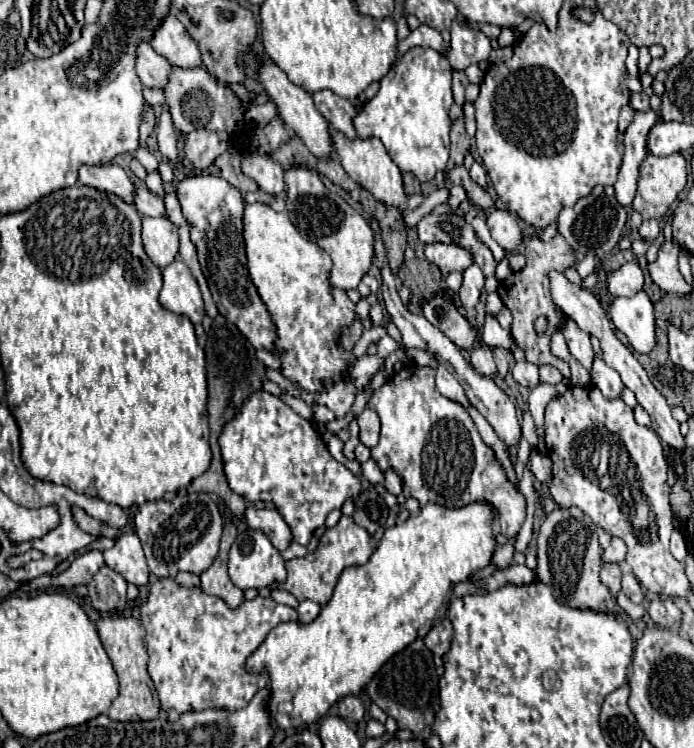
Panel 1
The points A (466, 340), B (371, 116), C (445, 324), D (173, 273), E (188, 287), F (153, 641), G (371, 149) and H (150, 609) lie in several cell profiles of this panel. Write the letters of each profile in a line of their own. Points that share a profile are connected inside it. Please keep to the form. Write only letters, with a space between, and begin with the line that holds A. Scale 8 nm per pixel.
A C
B
D E
F H
G

